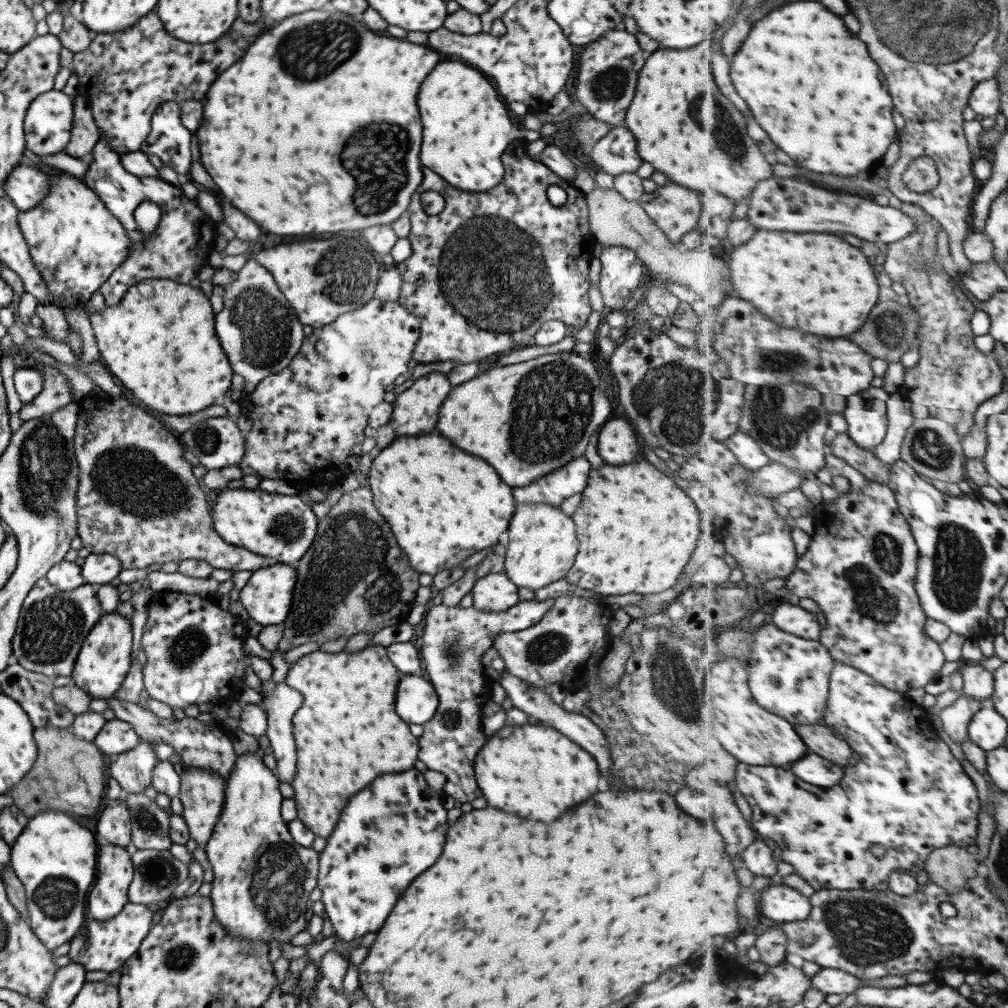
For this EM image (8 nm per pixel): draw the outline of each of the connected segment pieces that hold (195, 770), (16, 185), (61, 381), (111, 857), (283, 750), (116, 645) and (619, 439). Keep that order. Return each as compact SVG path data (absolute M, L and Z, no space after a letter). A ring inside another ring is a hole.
M187 767L181 769L180 789L178 799L181 801L182 812L180 818L183 819L188 829L191 840L199 846L203 846L209 840L213 826L223 810L225 780L215 771L206 771L199 767Z
M19 164L8 172L2 182L2 190L17 210L29 210L49 192L48 174L35 167Z
M42 359L41 376L43 385L41 391L31 404L21 406L18 411L19 420L23 425L30 424L32 418L50 415L53 411L74 402L73 388L66 383L65 376L55 367Z
M105 844L96 852L96 876L87 896L87 917L98 921L115 916L128 902L127 887L133 878L130 850Z
M270 679L263 680L261 686L264 690L261 697L266 712L266 731L264 735L269 740L270 749L276 762L276 778L278 782L291 783L293 774L295 774L295 746L293 746L293 736L291 736L291 716L293 716L293 710L299 708L299 694L295 690L291 690L284 682L275 684Z
M116 611L103 613L81 643L70 674L71 683L90 697L113 697L129 670L133 656L134 643L130 622Z
M609 420L597 434L597 454L605 464L627 464L639 456L639 444L625 420Z

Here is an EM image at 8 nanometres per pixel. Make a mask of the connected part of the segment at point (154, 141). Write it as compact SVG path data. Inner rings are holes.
M167 101L158 104L150 115L149 130L139 151L157 156L162 164L176 174L187 174L191 164L191 132L181 125L178 103Z

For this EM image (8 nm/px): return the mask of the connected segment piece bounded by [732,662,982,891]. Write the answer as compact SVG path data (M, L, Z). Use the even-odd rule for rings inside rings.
M836 662L830 680L830 698L827 703L827 710L824 714L824 722L832 727L854 748L860 755L860 760L855 766L846 768L846 775L838 786L825 788L801 780L791 770L785 768L775 768L775 766L749 766L749 764L738 764L738 774L735 783L732 785L742 804L746 808L751 826L756 833L761 832L763 836L773 838L781 846L781 859L794 867L795 874L805 880L814 891L824 889L836 890L874 890L879 882L888 882L891 874L897 870L907 870L916 878L916 874L921 870L926 870L926 860L939 848L947 846L959 846L967 849L968 846L977 844L978 829L980 826L980 811L982 810L981 798L975 781L966 773L966 769L960 760L957 760L951 752L951 748L933 732L933 726L927 718L927 710L917 706L907 698L902 692L897 692L879 684L872 676L866 672L855 668L844 662ZM783 842L789 844L791 854L783 853ZM871 844L879 844L885 848L883 858L877 858L871 852Z

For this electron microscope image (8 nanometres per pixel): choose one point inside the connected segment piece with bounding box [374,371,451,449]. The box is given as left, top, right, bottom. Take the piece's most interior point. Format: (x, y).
(414, 411)

